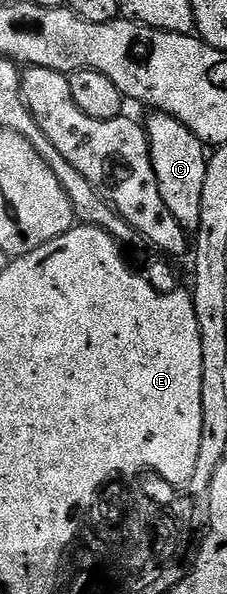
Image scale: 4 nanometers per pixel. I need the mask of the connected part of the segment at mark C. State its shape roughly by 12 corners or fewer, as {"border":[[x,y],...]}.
{"border":[[158,111],[145,128],[161,199],[201,223],[208,150]]}

